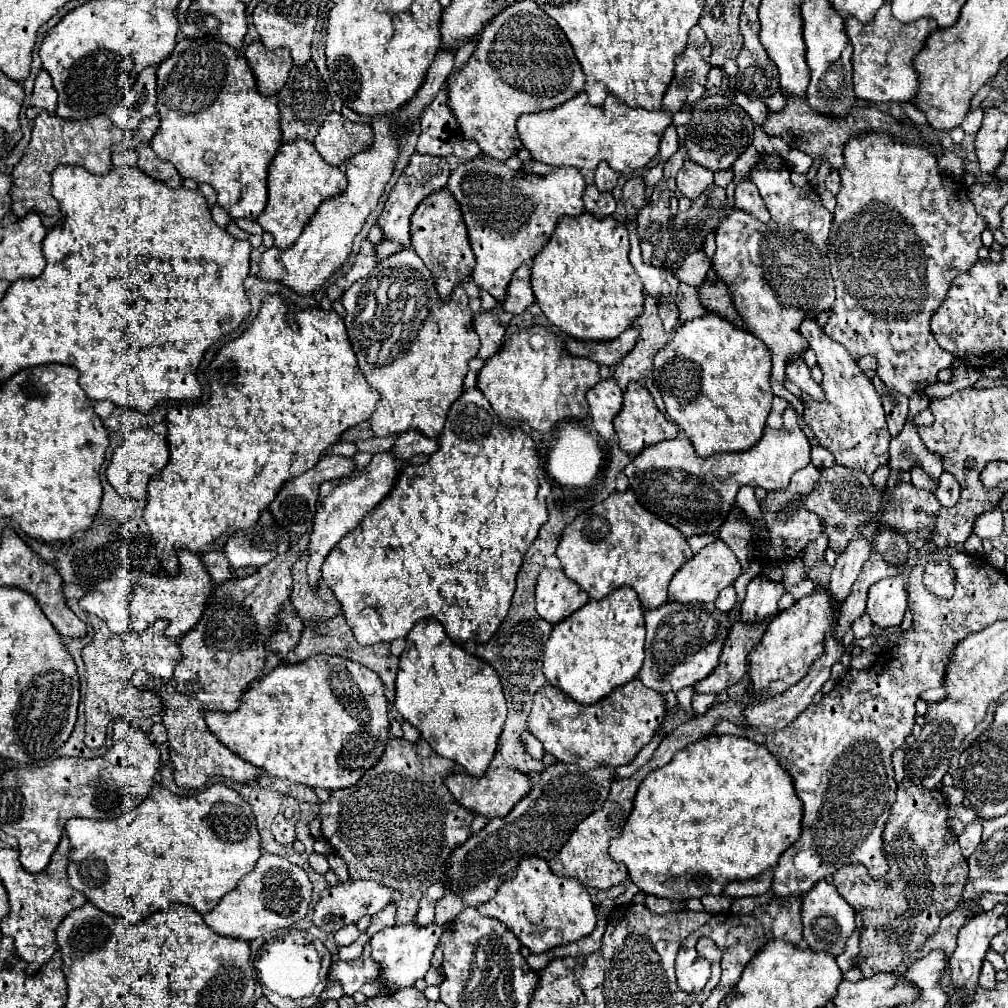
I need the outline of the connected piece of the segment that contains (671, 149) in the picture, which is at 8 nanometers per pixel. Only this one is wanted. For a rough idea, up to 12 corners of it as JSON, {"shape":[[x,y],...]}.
{"shape":[[670,126],[660,142],[660,160],[678,150],[676,128]]}

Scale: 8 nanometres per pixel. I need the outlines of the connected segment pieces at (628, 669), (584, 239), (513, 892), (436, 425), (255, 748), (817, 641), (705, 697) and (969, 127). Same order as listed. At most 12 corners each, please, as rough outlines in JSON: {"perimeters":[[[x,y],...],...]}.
{"perimeters":[[[622,586],[554,626],[548,684],[596,704],[634,680],[644,612]],[[560,220],[532,260],[548,322],[608,342],[644,310],[628,230]],[[538,856],[478,912],[530,952],[578,941],[596,926],[578,880]],[[414,250],[344,292],[374,436],[438,438],[478,354]],[[280,664],[210,732],[310,788],[354,786],[390,732],[382,680]],[[826,590],[778,612],[748,656],[762,702],[800,682],[832,628]],[[694,694],[692,710],[704,714],[716,700],[716,694]],[[974,108],[964,118],[962,130],[976,134],[982,124],[982,108]]]}

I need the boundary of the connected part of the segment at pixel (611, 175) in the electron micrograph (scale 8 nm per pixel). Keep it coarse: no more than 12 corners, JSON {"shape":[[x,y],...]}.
{"shape":[[600,164],[594,184],[600,192],[616,188],[618,174]]}

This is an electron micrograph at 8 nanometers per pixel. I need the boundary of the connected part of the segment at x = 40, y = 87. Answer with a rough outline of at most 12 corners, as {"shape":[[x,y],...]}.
{"shape":[[42,70],[36,78],[28,120],[44,110],[54,116],[58,94]]}

